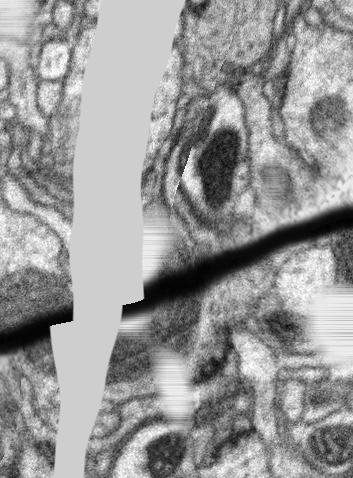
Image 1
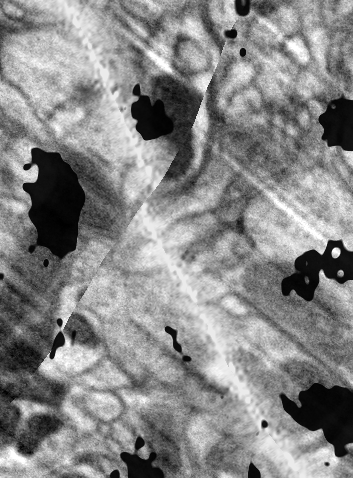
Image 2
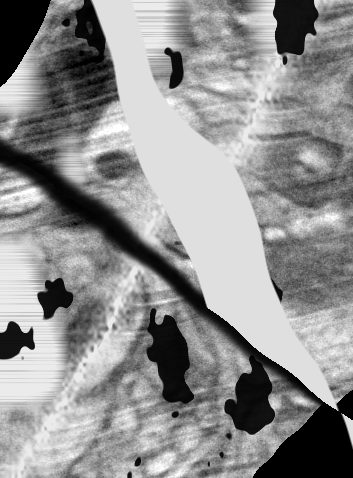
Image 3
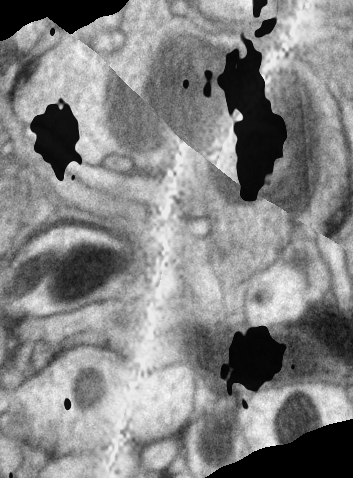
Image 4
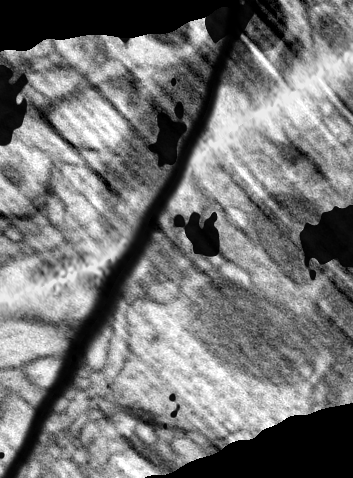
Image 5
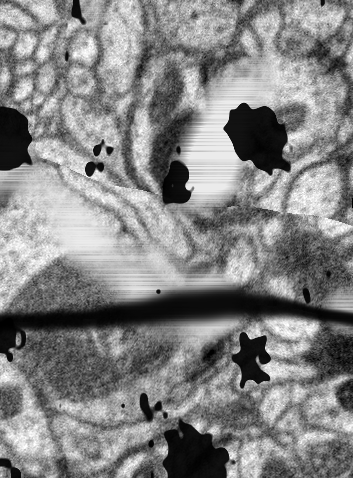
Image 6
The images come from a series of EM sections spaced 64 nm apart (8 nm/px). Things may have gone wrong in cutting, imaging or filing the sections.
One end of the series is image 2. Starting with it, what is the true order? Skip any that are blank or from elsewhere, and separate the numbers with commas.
2, 3, 5, 6, 4, 1

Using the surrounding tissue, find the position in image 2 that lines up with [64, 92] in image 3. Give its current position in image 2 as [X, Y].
[13, 331]

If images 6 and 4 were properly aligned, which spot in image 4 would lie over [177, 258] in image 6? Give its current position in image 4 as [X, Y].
[142, 208]

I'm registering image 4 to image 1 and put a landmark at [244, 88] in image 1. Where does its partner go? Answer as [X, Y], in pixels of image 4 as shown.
[26, 322]

